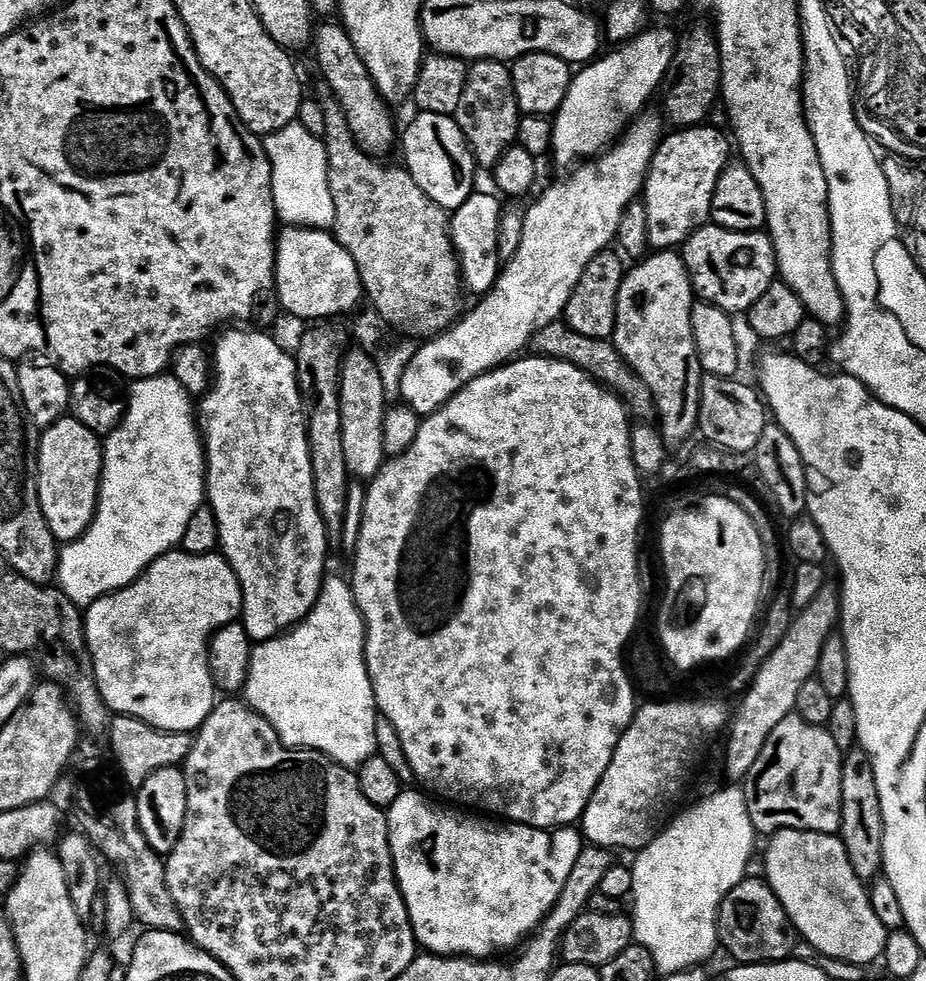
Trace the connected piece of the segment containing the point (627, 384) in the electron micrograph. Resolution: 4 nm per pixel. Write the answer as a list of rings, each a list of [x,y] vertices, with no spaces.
[[[557,322],[536,333],[530,348],[537,356],[547,356],[550,360],[561,360],[578,366],[578,370],[585,372],[601,388],[618,396],[637,421],[652,422],[657,419],[656,403],[646,382],[642,382],[642,378],[638,378],[635,370],[624,361],[612,340],[586,338],[586,334],[578,334],[578,330],[571,328],[567,322]]]

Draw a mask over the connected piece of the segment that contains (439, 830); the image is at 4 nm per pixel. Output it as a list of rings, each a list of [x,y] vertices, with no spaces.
[[[412,790],[401,791],[399,798],[386,809],[386,815],[388,841],[392,851],[396,880],[400,884],[400,892],[404,895],[404,901],[408,907],[408,917],[416,935],[417,945],[438,956],[459,956],[461,958],[492,958],[495,957],[492,956],[495,952],[500,952],[503,948],[512,948],[515,944],[523,945],[540,927],[540,923],[536,921],[536,908],[528,908],[528,832],[532,828],[525,824],[497,822],[495,819],[485,818],[480,814],[469,814],[467,811],[445,806],[429,798],[423,791],[420,791],[421,793],[408,791]]]

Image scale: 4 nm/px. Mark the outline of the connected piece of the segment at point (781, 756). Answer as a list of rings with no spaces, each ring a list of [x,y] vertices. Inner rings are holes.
[[[793,714],[785,718],[782,722],[778,722],[778,726],[774,726],[774,730],[770,734],[770,738],[766,738],[766,746],[762,746],[762,754],[758,754],[758,762],[754,762],[752,772],[748,776],[746,783],[743,785],[744,797],[748,803],[748,816],[752,820],[752,825],[756,827],[757,833],[773,834],[782,828],[793,828],[800,831],[818,831],[822,834],[839,833],[840,823],[842,822],[842,766],[844,765],[844,756],[842,749],[835,742],[835,738],[827,727],[812,725],[808,721],[804,721],[800,715]]]

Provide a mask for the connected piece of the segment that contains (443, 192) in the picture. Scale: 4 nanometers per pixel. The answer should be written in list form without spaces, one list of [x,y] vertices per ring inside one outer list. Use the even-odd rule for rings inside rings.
[[[420,112],[417,117],[417,120],[402,132],[403,163],[406,165],[406,171],[438,206],[446,210],[460,208],[462,202],[473,196],[477,187],[475,184],[478,165],[472,154],[472,146],[452,116]]]

